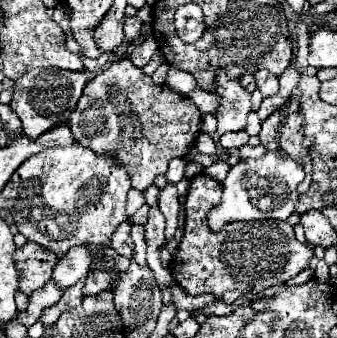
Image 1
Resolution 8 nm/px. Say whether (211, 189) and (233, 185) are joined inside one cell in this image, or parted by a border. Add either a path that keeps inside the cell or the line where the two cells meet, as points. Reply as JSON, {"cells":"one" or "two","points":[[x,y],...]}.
{"cells":"two","points":[[221,182],[222,195],[220,196],[220,201],[206,212],[206,222],[211,231],[219,234],[223,227],[230,226],[231,223],[277,219]]}

